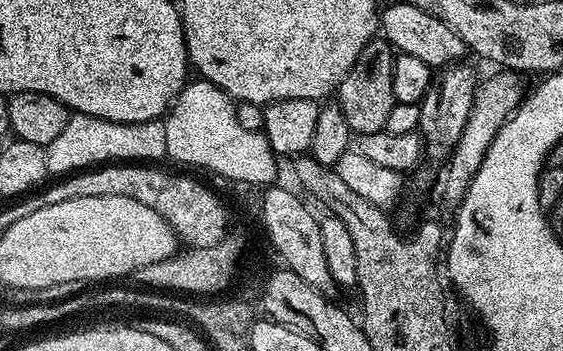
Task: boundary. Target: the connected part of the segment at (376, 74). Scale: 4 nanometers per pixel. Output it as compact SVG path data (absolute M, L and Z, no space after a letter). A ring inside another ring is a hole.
M378 35L359 51L359 59L347 71L341 80L341 86L335 94L336 104L340 105L343 115L347 115L347 123L354 134L380 133L387 123L387 115L391 115L391 107L397 104L395 99L395 83L393 82L393 63L395 50L384 36Z

